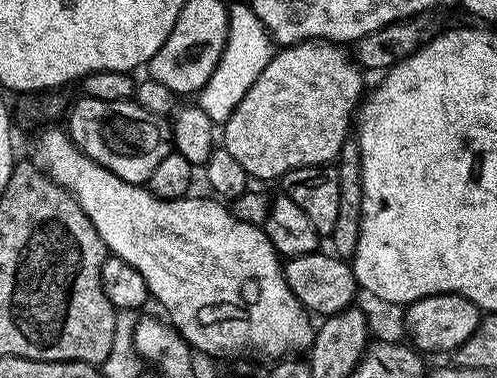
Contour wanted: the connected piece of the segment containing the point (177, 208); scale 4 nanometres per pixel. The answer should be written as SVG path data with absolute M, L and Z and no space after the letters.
M54 128L43 129L46 131L35 140L34 155L32 155L33 161L50 175L53 182L60 184L68 193L73 194L74 199L80 204L82 211L88 216L90 223L96 228L100 240L104 240L107 251L113 257L132 264L132 268L136 268L136 272L140 272L140 276L144 276L144 284L148 284L151 299L155 303L158 301L166 309L167 315L165 314L165 317L168 319L171 327L190 347L195 351L199 350L202 354L238 354L241 350L251 350L254 354L263 354L264 357L270 358L269 360L285 359L287 356L298 352L294 350L309 351L314 339L315 323L312 321L306 307L300 304L300 300L296 300L292 288L288 288L283 259L278 251L274 249L272 240L266 235L266 231L262 226L253 226L244 220L240 220L235 216L233 209L229 205L223 204L213 197L210 197L210 199L187 196L177 198L176 200L157 198L145 185L120 180L120 176L108 172L100 164L93 162L79 146L74 145L73 138L70 137L65 129L50 129Z

